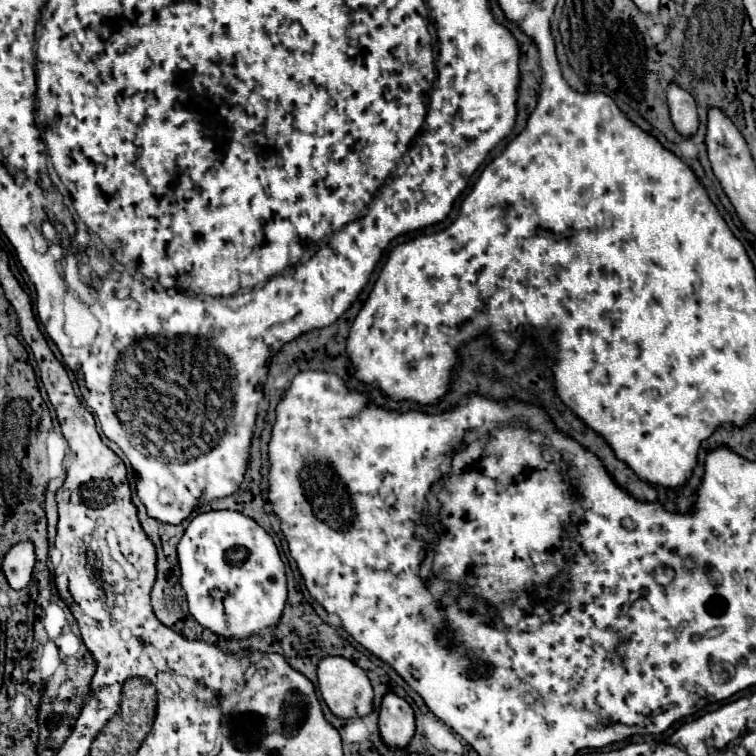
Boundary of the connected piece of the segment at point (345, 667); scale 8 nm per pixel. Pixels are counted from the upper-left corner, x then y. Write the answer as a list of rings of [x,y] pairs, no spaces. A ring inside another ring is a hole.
[[[340,656],[322,658],[318,664],[318,686],[330,712],[338,718],[362,718],[372,712],[372,700],[374,700],[372,684],[366,672],[346,658]]]

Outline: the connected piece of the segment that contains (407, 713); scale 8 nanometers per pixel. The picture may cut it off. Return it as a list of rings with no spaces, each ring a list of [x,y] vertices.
[[[386,694],[380,712],[380,736],[382,742],[392,750],[402,750],[414,738],[414,712],[406,700],[396,694]]]

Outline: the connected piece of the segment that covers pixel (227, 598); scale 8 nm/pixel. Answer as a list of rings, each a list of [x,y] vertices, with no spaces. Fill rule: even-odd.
[[[210,510],[188,524],[180,544],[180,584],[194,620],[216,636],[242,640],[280,622],[286,604],[286,574],[270,534],[232,510]]]

